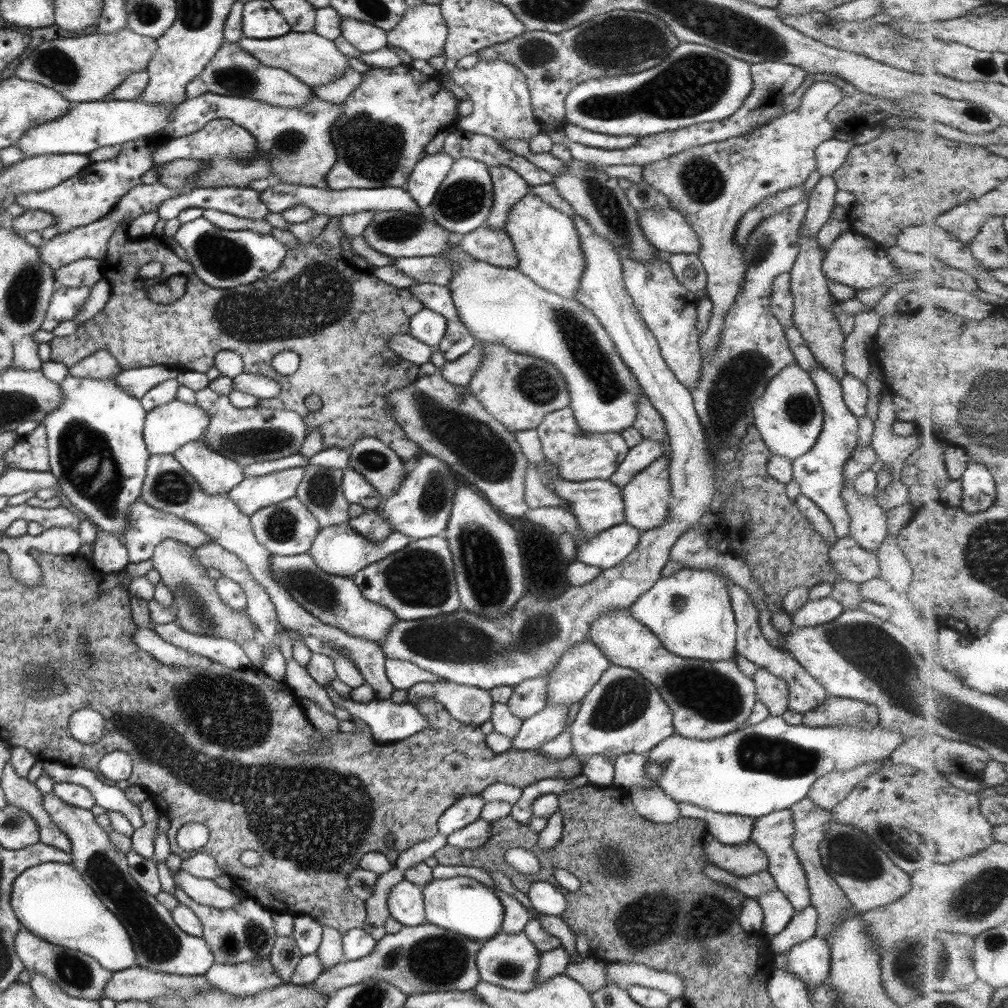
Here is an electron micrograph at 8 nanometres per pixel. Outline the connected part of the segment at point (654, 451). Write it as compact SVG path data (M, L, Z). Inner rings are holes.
M642 437L639 445L628 450L617 470L608 478L617 488L623 488L639 472L651 465L657 458L664 455L664 447L658 442Z

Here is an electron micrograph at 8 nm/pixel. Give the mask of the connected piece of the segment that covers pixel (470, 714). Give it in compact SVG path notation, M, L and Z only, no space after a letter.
M417 682L406 690L406 702L415 706L419 699L433 697L449 716L467 726L480 726L490 720L491 695L487 690L454 682Z

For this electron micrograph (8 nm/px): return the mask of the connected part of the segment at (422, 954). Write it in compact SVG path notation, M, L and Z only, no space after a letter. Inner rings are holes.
M425 922L419 926L402 926L396 934L385 934L376 942L369 954L357 960L341 960L329 969L322 970L311 983L323 996L367 979L383 980L397 987L407 996L421 993L471 991L480 981L475 964L476 952L482 942L471 941Z

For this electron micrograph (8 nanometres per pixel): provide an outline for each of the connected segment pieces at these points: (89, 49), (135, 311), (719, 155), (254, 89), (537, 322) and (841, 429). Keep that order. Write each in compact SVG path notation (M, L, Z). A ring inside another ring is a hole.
M126 26L111 33L58 38L33 48L15 68L13 77L55 90L71 104L110 98L111 91L127 76L146 70L157 49L154 38L131 32Z
M333 216L328 218L329 223L323 227L323 230L319 231L319 235L311 241L302 243L299 241L296 246L288 249L284 259L281 261L279 268L271 274L263 277L263 279L255 280L255 282L247 285L239 285L237 289L216 289L215 287L207 286L203 283L193 267L173 254L173 251L166 245L163 239L156 236L148 236L140 240L135 240L127 234L127 227L129 226L130 220L125 220L121 226L117 226L113 230L113 234L109 236L107 240L107 246L105 246L105 258L99 260L99 269L101 269L101 278L105 279L109 283L109 298L105 303L105 306L101 311L97 312L91 319L83 322L78 328L75 328L75 332L72 332L67 337L53 337L48 342L50 348L50 354L47 360L56 362L66 367L77 364L80 360L83 360L85 356L97 352L97 350L107 350L113 358L117 361L117 364L122 370L138 369L141 367L163 365L165 367L177 368L178 371L195 371L200 373L206 373L207 369L213 365L213 356L219 350L230 350L241 357L242 372L247 374L261 374L261 376L267 376L271 380L275 381L279 387L281 387L280 393L275 398L269 398L267 400L258 400L257 408L269 408L270 410L291 410L295 412L303 421L306 427L306 432L309 433L312 429L318 429L321 434L321 442L326 448L341 448L349 449L359 438L373 437L378 438L382 444L385 444L387 448L394 452L394 454L402 460L404 463L407 459L413 457L419 452L419 446L416 442L413 442L403 433L403 430L395 423L395 420L388 414L390 412L390 406L386 402L387 396L395 390L402 390L405 386L414 382L419 376L418 366L413 363L404 362L397 355L393 354L393 351L387 347L387 340L389 336L393 334L409 334L409 320L413 314L419 312L423 308L423 303L419 302L419 299L415 299L411 295L410 289L395 288L389 286L385 282L377 279L377 277L371 275L370 270L363 270L354 267L354 265L347 259L344 259L341 255L341 248L339 247L339 238L343 238L345 233L339 227L339 217ZM173 275L181 275L187 279L186 292L179 300L171 302L171 304L155 304L151 302L147 296L147 288L153 283L161 283L167 277ZM283 350L291 350L299 356L300 364L297 370L287 376L279 375L271 368L271 358L278 352ZM309 395L318 396L321 400L321 408L316 412L309 412L303 405L305 397Z
M814 82L805 90L795 110L781 114L759 128L743 135L726 138L721 142L697 145L642 166L642 183L649 184L655 191L663 194L671 208L683 215L685 222L699 238L699 251L696 255L705 271L705 292L711 301L711 316L707 320L707 328L700 333L697 342L701 361L709 353L713 355L713 349L719 341L719 333L723 327L723 317L731 303L735 301L735 295L739 293L739 287L743 283L743 273L745 273L743 248L735 246L735 240L733 240L739 219L747 210L767 196L782 192L797 184L803 184L810 172L815 170L816 162L813 151L821 142L833 137L833 126L827 121L826 116L841 101L841 97L843 97L843 92L837 86L829 82Z
M227 42L215 52L198 77L205 83L207 92L227 96L245 96L279 107L301 107L307 103L309 97L315 95L311 88L287 71L263 66L244 50L240 50L236 44Z
M454 240L449 242L449 248L443 250L441 255L449 259L453 269L447 289L459 315L459 321L476 342L501 344L515 354L531 355L555 366L563 376L569 396L568 408L572 411L580 430L588 434L621 433L632 427L637 415L638 397L642 391L617 355L607 331L587 307L535 285L529 277L516 268L491 266L486 262L475 260L462 252Z
M816 362L811 367L809 377L816 387L818 400L822 409L822 428L813 447L802 456L792 461L792 481L799 485L799 492L806 496L827 516L833 526L837 538L848 535L850 524L849 515L845 510L845 503L841 498L843 490L843 468L856 448L858 419L851 414L842 400L839 381Z

